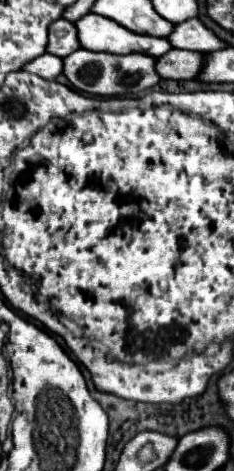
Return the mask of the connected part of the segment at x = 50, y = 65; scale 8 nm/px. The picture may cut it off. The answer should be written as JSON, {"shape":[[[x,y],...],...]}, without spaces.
{"shape":[[[46,52],[46,54],[38,56],[38,60],[32,60],[30,64],[26,64],[24,70],[26,70],[26,72],[32,72],[32,74],[38,74],[38,76],[42,76],[42,78],[46,78],[46,80],[48,80],[48,78],[54,80],[56,76],[62,74],[64,64],[62,64],[62,58]]]}

